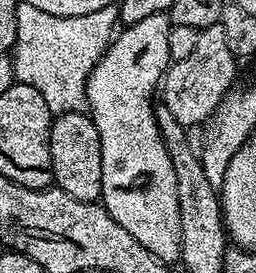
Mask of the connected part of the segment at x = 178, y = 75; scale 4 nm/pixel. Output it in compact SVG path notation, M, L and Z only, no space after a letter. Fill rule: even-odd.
M221 22L201 29L191 52L185 58L173 61L166 69L160 85L161 103L172 110L172 118L176 118L176 122L180 122L187 130L193 129L193 124L205 125L235 87L234 75L238 72L238 64L232 50L228 50Z

